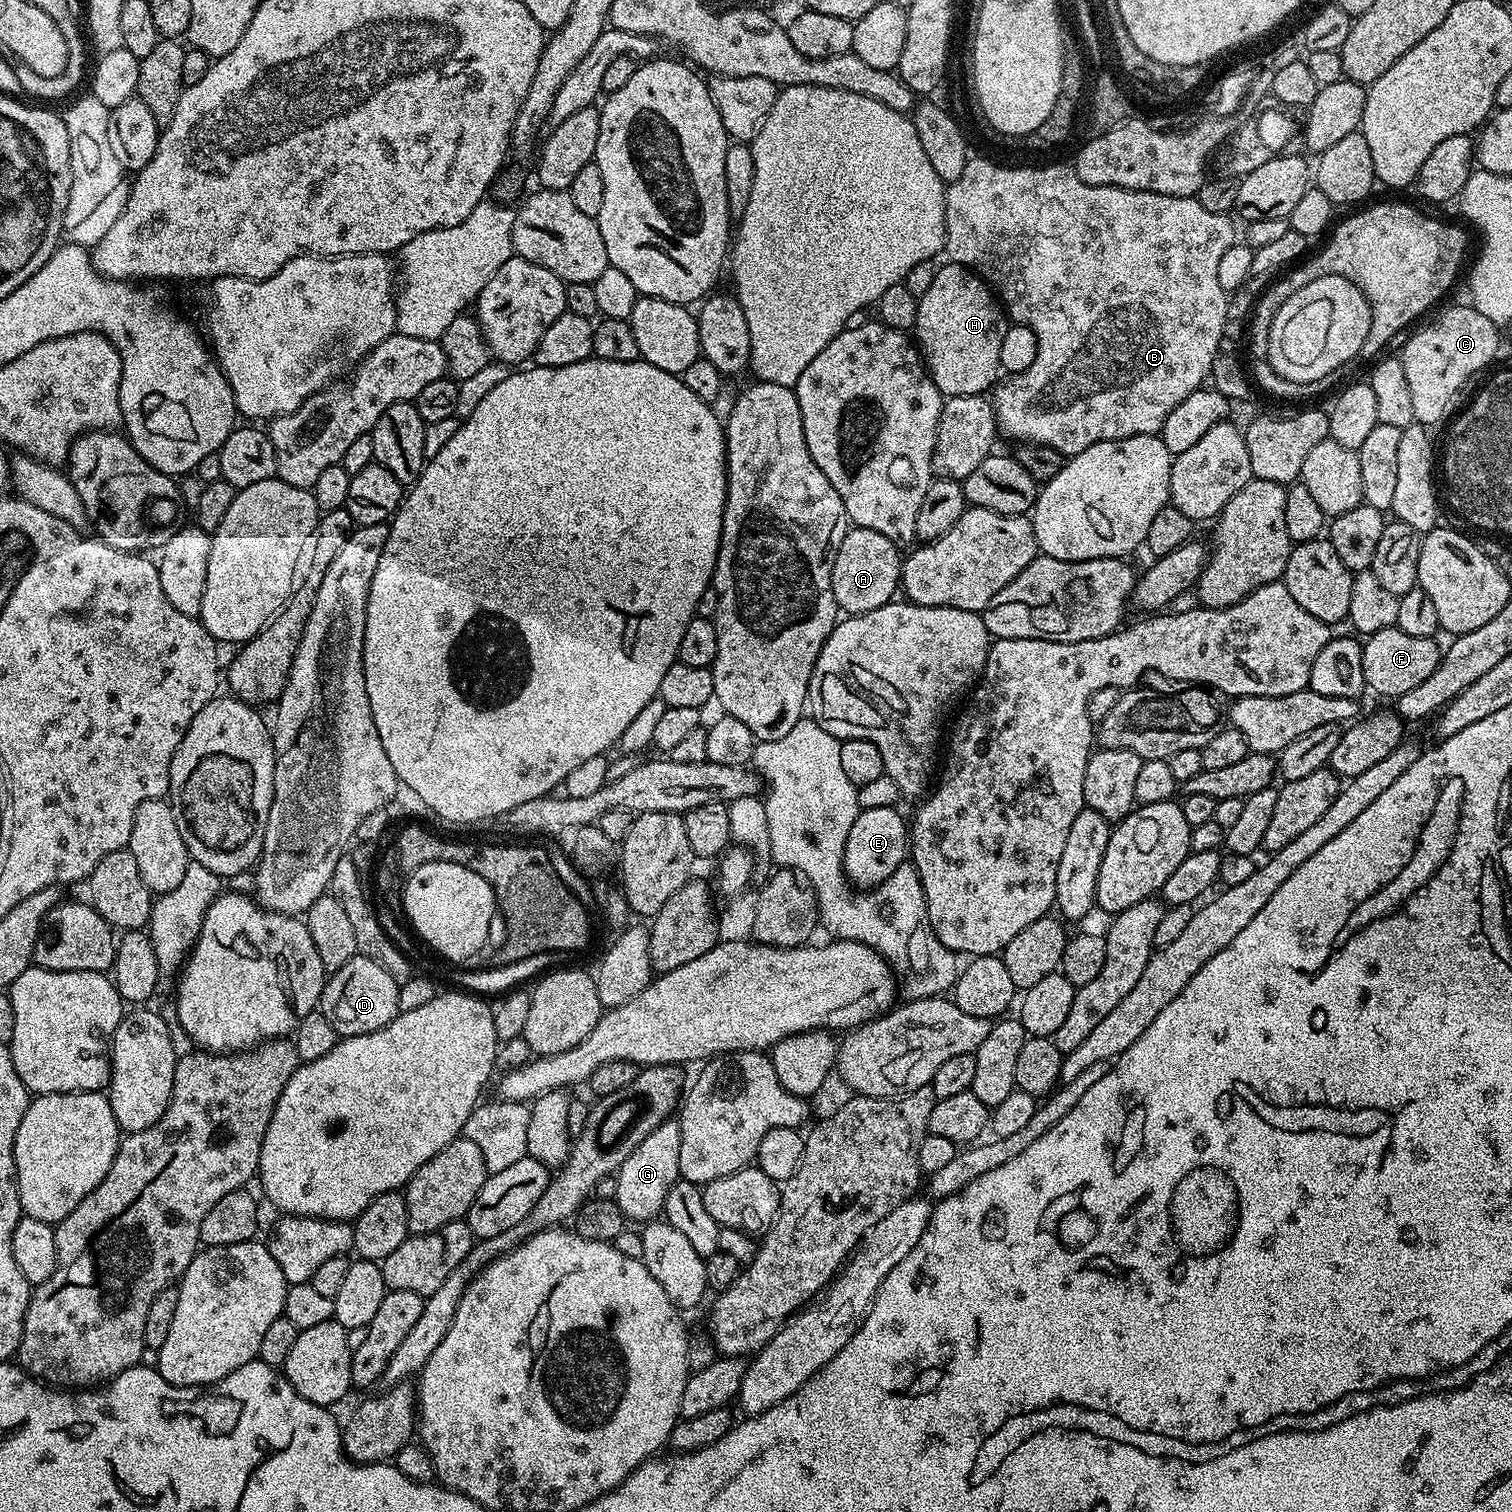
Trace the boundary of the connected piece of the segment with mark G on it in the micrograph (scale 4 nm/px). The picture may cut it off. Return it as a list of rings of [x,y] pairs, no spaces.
[[[666,1119],[650,1130],[642,1142],[638,1142],[634,1154],[630,1154],[630,1158],[626,1158],[626,1162],[622,1162],[622,1166],[614,1173],[617,1180],[614,1199],[629,1221],[651,1222],[663,1213],[666,1194],[670,1186],[680,1179],[678,1146],[682,1146],[679,1119]]]

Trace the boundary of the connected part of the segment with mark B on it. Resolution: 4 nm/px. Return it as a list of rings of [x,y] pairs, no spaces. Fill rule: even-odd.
[[[969,159],[966,170],[962,170],[961,176],[947,185],[944,194],[944,252],[951,263],[962,264],[971,268],[981,280],[991,285],[1007,319],[1012,324],[1030,326],[1030,330],[1034,330],[1034,334],[1038,338],[1038,358],[1034,358],[1034,363],[1026,370],[1011,373],[1007,378],[1004,378],[1008,380],[1001,379],[991,393],[990,403],[992,411],[996,414],[996,426],[999,435],[1001,437],[1009,436],[1010,439],[1016,440],[1015,442],[1020,444],[1045,444],[1054,450],[1058,450],[1066,458],[1077,456],[1082,450],[1086,450],[1098,442],[1121,440],[1131,436],[1157,435],[1166,422],[1166,414],[1170,414],[1170,410],[1174,410],[1174,406],[1178,406],[1178,402],[1182,402],[1182,398],[1190,398],[1190,394],[1197,392],[1205,381],[1211,377],[1212,363],[1221,351],[1220,343],[1224,344],[1226,340],[1224,327],[1226,326],[1230,296],[1229,293],[1222,290],[1222,285],[1218,282],[1218,261],[1222,258],[1222,254],[1226,254],[1226,250],[1230,250],[1230,246],[1238,236],[1238,232],[1232,229],[1232,224],[1228,219],[1229,217],[1225,213],[1206,210],[1206,206],[1202,206],[1202,202],[1196,196],[1171,196],[1170,194],[1154,194],[1153,192],[1135,192],[1134,190],[1111,188],[1110,186],[1090,186],[1086,182],[1082,182],[1082,178],[1076,176],[1075,167],[1069,165],[1068,168],[1064,164],[1048,164],[1045,168],[1003,168],[1002,165],[995,164],[992,160]]]

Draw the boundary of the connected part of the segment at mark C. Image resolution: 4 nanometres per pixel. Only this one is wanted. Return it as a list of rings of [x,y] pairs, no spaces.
[[[1464,302],[1464,304],[1456,304],[1453,306],[1453,308],[1446,309],[1445,312],[1433,322],[1433,324],[1428,324],[1425,326],[1425,328],[1418,329],[1417,332],[1405,342],[1404,349],[1399,349],[1398,355],[1400,357],[1400,361],[1402,362],[1402,370],[1406,370],[1406,382],[1410,386],[1410,395],[1414,405],[1415,423],[1423,424],[1425,426],[1433,426],[1432,424],[1438,423],[1439,420],[1447,414],[1448,407],[1455,402],[1456,395],[1458,395],[1459,392],[1464,388],[1464,383],[1466,383],[1471,376],[1478,375],[1479,372],[1482,371],[1483,368],[1495,358],[1496,351],[1498,351],[1500,348],[1500,332],[1501,329],[1498,327],[1498,325],[1490,318],[1486,318],[1486,314],[1482,314],[1477,308],[1472,307],[1471,303]]]

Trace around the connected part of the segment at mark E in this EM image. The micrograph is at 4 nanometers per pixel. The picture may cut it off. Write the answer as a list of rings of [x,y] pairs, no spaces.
[[[881,806],[878,810],[861,810],[856,815],[844,847],[844,874],[849,885],[857,884],[860,890],[877,888],[909,859],[910,824],[900,811],[899,807]]]

